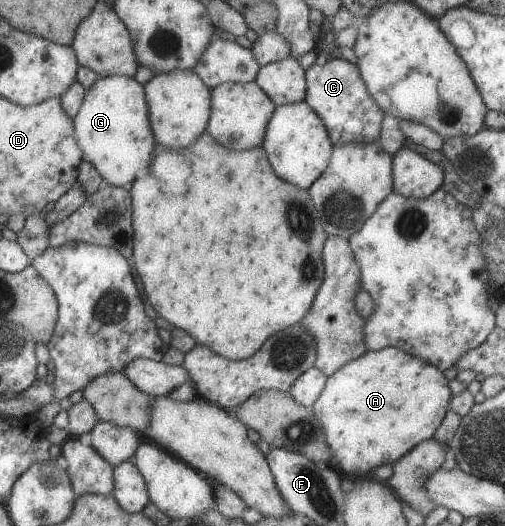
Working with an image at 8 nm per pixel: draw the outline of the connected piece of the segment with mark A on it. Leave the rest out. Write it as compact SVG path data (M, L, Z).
M394 347L369 350L327 376L325 389L312 409L324 427L326 442L333 457L332 465L345 475L369 477L376 467L389 463L393 465L418 443L433 438L449 410L452 393L448 382L436 365Z

